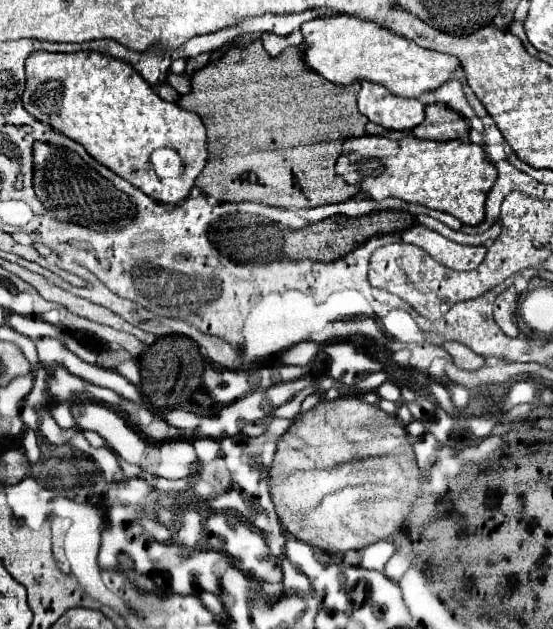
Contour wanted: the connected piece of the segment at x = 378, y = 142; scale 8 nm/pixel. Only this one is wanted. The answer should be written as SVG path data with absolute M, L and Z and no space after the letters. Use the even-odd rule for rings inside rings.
M372 135L348 139L348 141L344 141L344 153L336 163L336 173L342 175L342 179L346 183L360 185L360 189L374 201L398 197L406 203L420 203L430 209L446 211L446 213L458 217L460 221L464 221L466 225L482 223L484 213L486 213L484 205L486 205L488 191L492 189L492 185L498 177L496 165L488 159L482 145L474 145L470 141L460 141L460 139L446 141L446 143L426 141L426 139L418 139L414 135L402 137L398 141L392 141L386 137L372 137Z

